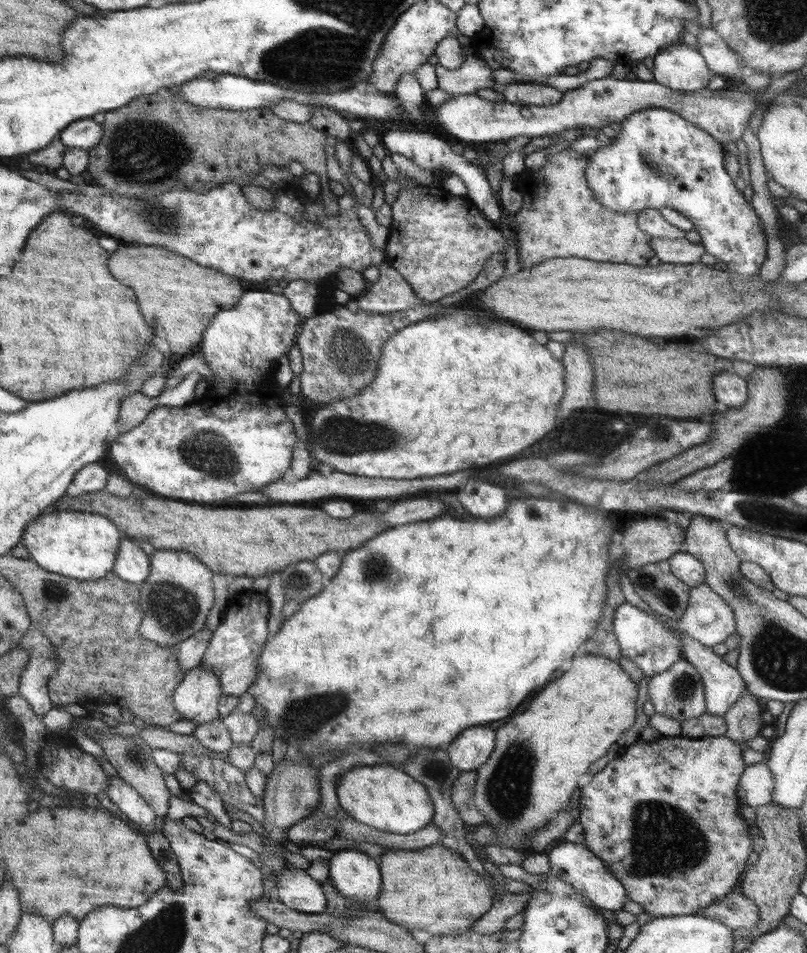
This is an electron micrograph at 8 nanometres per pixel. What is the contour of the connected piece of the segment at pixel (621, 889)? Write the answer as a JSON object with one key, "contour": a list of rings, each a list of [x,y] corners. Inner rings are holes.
{"contour":[[[564,842],[554,846],[548,852],[548,859],[550,859],[550,875],[557,876],[560,880],[566,882],[566,885],[574,887],[576,893],[586,897],[594,907],[598,909],[623,910],[628,893],[626,887],[614,876],[604,865],[602,859],[590,853],[584,844],[575,844],[572,842]]]}

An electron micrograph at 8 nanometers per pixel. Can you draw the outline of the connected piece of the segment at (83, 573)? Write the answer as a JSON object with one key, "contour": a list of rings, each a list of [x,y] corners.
{"contour":[[[62,510],[47,511],[25,529],[24,545],[29,558],[46,570],[66,575],[79,581],[97,581],[113,572],[120,544],[117,523],[106,515]]]}

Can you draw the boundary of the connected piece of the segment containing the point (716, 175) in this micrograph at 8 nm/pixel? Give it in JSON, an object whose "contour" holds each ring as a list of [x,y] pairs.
{"contour":[[[650,107],[631,114],[621,122],[621,130],[610,146],[600,146],[587,155],[586,182],[602,206],[614,212],[634,212],[647,208],[659,210],[668,206],[685,214],[700,233],[701,245],[718,259],[718,265],[741,274],[743,279],[759,274],[766,260],[767,239],[760,217],[743,193],[736,189],[733,178],[726,172],[723,158],[726,148],[682,115],[662,107]]]}

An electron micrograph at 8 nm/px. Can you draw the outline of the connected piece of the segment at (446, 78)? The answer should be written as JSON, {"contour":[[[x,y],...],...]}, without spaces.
{"contour":[[[467,48],[464,54],[465,61],[456,70],[450,70],[438,63],[434,65],[439,88],[454,95],[476,94],[481,88],[493,90],[493,70],[478,58],[474,48]]]}

